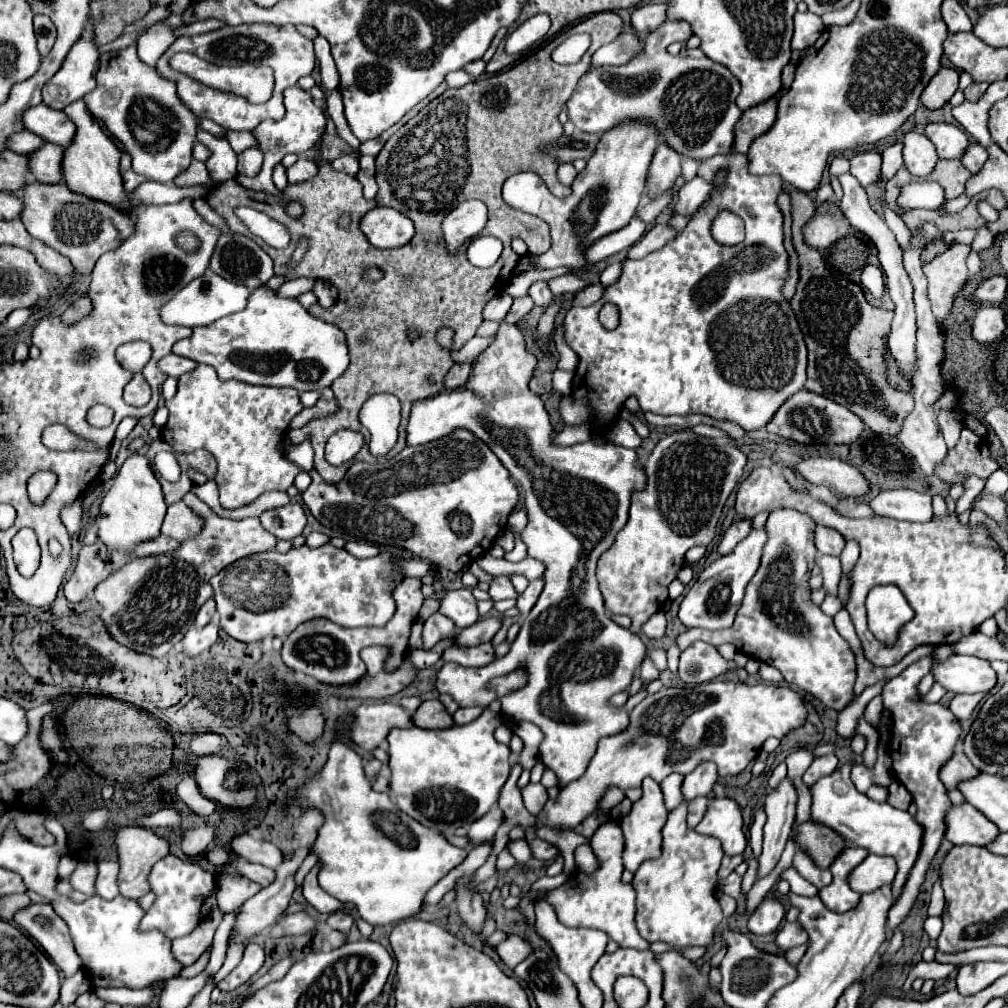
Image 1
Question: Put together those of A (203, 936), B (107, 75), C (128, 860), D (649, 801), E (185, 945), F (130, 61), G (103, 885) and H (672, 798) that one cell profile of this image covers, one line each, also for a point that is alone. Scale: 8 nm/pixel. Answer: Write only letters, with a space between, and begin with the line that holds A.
A E
B F
C
D
G
H

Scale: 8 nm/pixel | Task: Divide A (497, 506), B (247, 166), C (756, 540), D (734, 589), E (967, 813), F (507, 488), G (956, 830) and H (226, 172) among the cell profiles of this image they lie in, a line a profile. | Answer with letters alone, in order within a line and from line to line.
A F
B
C D
E G
H

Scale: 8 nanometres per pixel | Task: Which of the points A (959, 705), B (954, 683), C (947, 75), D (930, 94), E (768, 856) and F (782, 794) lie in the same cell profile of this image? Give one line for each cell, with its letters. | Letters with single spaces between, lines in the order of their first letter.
A
B
C D
E F

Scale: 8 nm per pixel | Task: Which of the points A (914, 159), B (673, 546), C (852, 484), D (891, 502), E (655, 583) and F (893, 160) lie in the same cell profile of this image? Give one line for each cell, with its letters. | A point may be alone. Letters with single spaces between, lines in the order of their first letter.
A
B E
C
D
F

